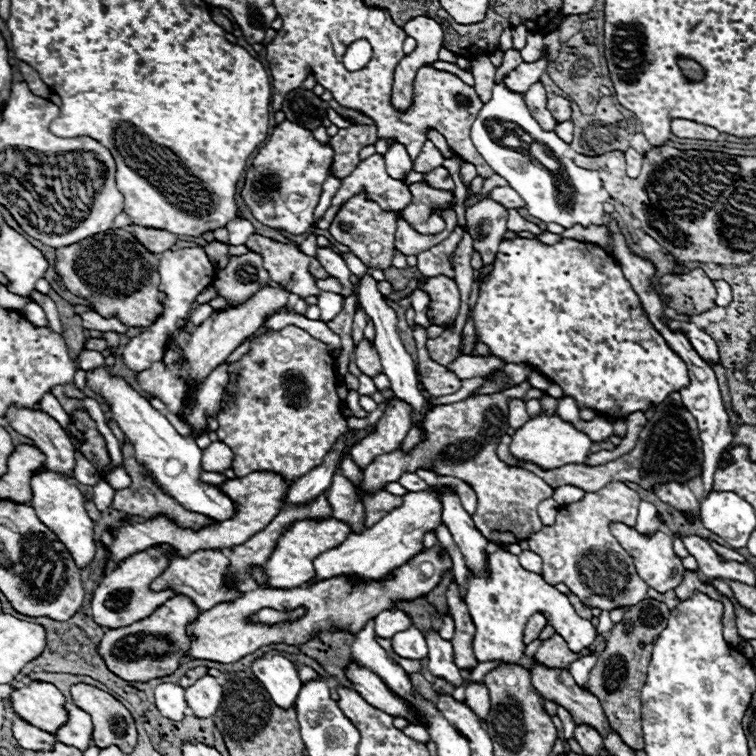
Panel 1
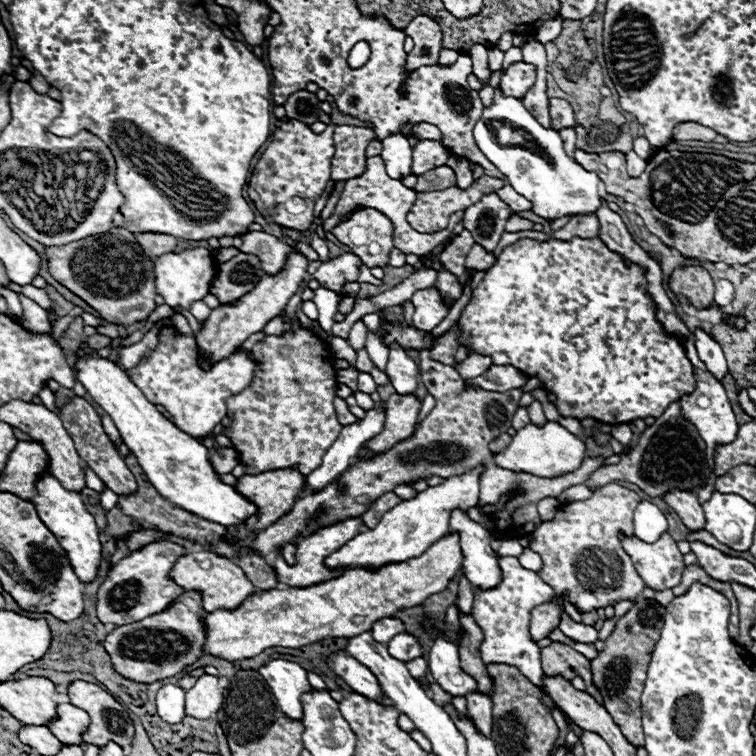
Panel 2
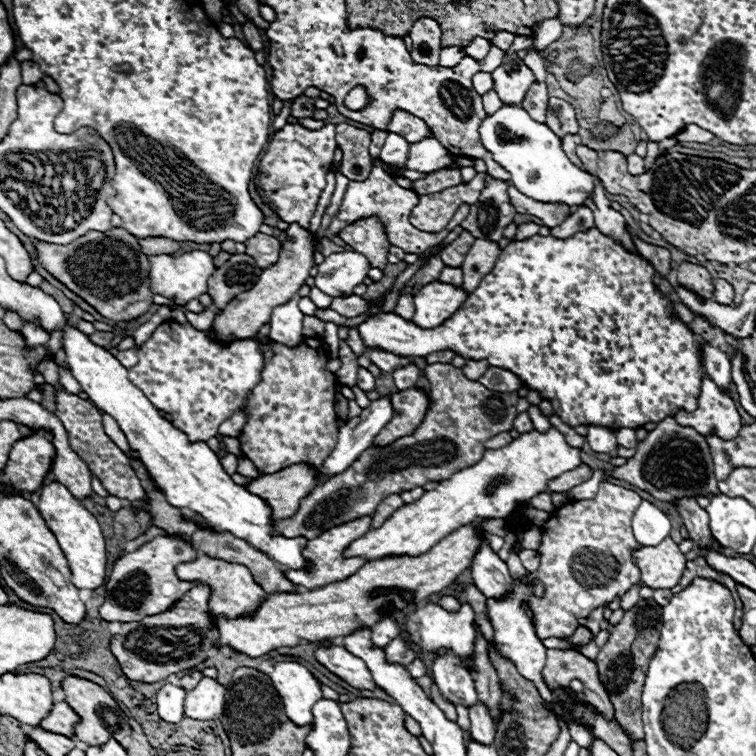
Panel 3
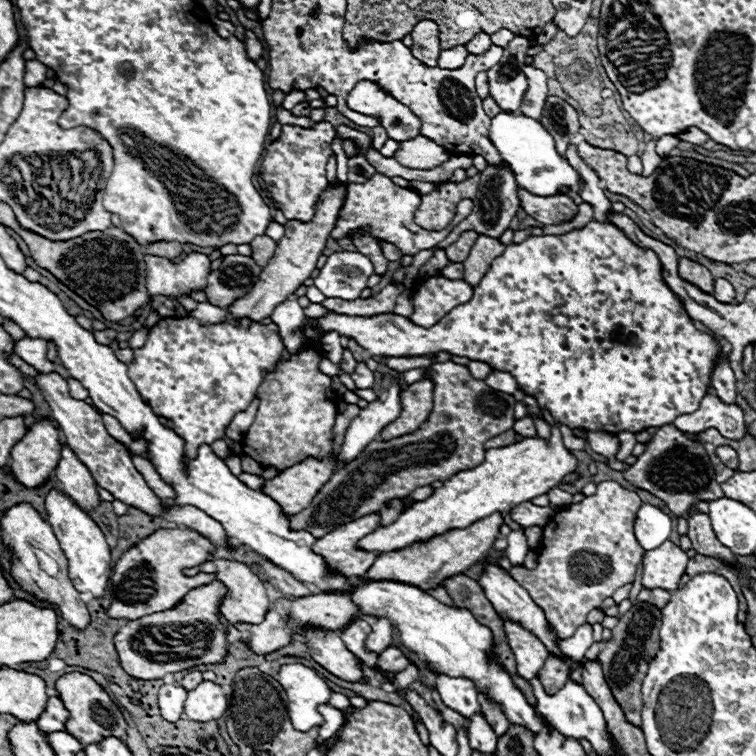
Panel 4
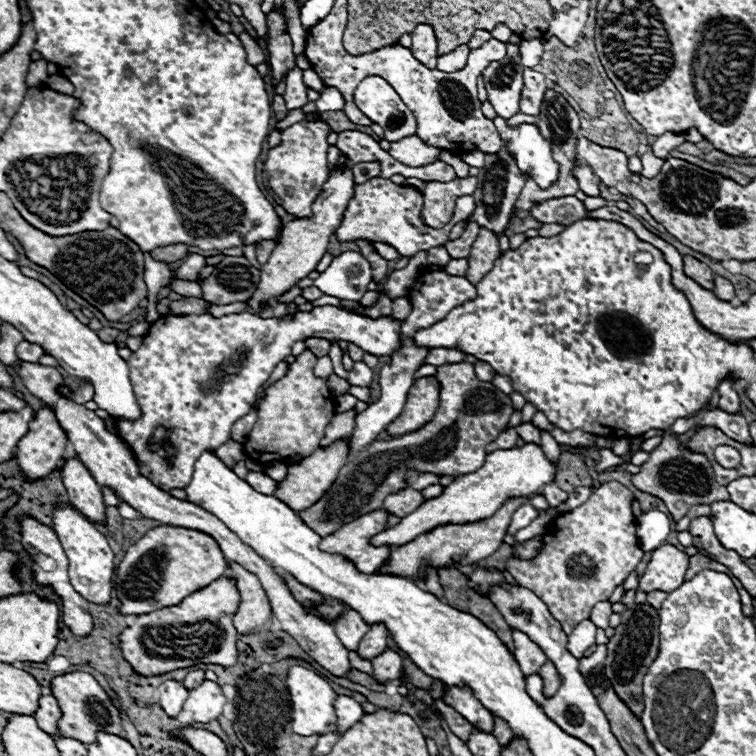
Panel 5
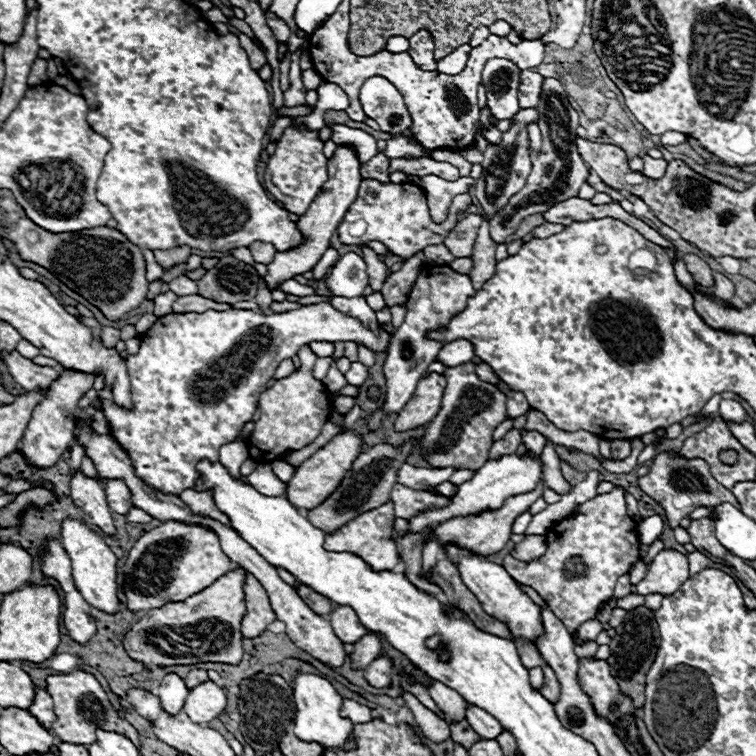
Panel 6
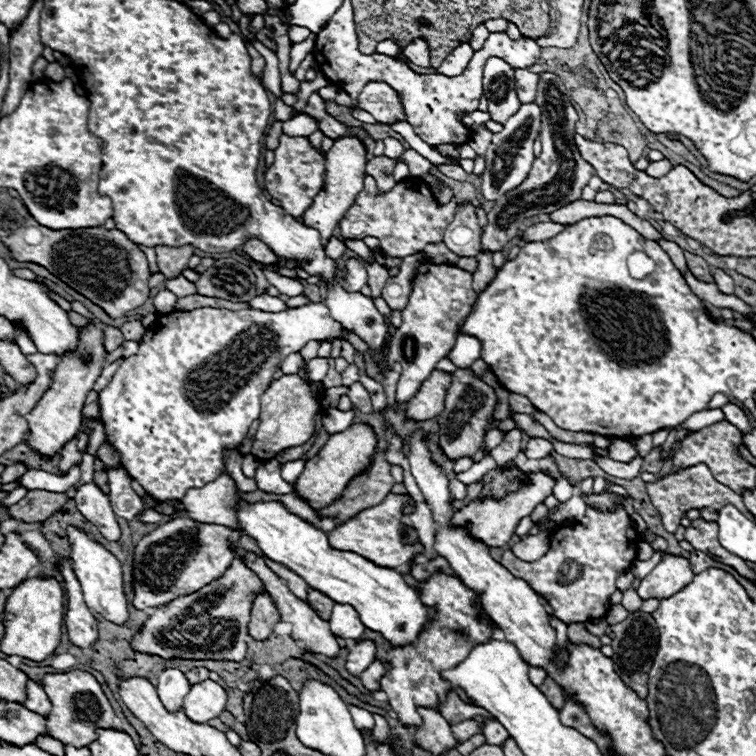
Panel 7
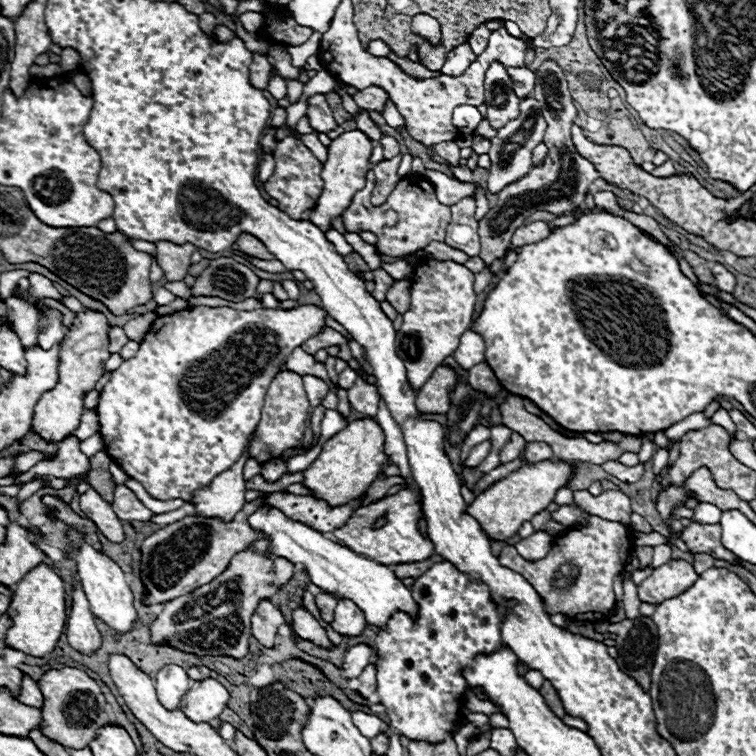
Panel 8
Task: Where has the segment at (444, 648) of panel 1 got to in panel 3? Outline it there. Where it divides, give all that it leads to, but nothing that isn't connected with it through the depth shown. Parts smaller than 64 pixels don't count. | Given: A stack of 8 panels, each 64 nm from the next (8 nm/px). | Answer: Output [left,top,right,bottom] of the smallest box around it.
[432,649,478,708]

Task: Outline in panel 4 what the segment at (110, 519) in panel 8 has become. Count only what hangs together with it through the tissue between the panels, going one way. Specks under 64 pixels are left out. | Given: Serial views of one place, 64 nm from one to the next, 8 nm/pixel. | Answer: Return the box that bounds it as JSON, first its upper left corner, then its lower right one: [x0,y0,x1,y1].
[54,438,100,512]

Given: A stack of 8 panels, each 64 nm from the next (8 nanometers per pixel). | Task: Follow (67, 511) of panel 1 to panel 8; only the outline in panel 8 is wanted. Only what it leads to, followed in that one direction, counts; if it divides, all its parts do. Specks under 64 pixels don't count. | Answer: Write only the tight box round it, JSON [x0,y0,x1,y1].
[76,542,138,632]

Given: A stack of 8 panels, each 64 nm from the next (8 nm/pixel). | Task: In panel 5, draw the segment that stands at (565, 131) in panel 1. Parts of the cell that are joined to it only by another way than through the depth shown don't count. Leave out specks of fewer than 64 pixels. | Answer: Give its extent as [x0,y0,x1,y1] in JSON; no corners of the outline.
[574,160,600,196]

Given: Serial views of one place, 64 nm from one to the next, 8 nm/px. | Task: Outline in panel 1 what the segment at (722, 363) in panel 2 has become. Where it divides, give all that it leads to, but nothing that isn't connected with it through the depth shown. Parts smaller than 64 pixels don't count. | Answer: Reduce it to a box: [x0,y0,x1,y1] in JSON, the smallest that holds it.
[670,320,720,364]

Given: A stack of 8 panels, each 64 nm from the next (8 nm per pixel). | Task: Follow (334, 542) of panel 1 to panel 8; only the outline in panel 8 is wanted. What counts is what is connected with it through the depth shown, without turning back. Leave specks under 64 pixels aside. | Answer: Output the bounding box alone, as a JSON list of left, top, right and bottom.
[334,488,434,566]

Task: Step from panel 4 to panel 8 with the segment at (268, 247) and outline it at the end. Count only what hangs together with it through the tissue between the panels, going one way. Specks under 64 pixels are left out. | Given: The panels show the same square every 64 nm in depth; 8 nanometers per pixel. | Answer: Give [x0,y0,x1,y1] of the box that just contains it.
[238,234,274,260]

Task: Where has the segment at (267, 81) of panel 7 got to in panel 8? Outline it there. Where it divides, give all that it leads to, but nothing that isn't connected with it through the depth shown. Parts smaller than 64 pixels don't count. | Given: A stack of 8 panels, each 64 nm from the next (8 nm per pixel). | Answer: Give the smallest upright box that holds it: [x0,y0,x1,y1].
[266,76,286,100]

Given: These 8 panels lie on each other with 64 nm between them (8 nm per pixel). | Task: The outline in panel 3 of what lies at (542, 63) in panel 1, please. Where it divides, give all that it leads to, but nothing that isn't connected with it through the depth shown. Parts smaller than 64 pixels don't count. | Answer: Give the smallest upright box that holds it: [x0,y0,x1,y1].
[492,48,534,104]

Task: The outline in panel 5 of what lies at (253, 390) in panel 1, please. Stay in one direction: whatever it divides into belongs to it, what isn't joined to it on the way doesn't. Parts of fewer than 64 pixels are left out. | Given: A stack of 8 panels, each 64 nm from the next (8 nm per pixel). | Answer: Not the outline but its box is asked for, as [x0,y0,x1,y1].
[244,350,334,462]

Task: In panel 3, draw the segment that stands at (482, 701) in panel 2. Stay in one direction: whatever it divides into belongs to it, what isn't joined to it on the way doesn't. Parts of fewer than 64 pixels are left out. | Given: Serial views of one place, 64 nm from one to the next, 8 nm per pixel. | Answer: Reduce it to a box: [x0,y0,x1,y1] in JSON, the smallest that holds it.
[470,704,496,746]

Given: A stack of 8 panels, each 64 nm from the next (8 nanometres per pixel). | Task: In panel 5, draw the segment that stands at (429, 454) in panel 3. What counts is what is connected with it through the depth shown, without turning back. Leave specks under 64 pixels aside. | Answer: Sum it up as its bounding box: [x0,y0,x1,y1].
[300,362,512,536]

